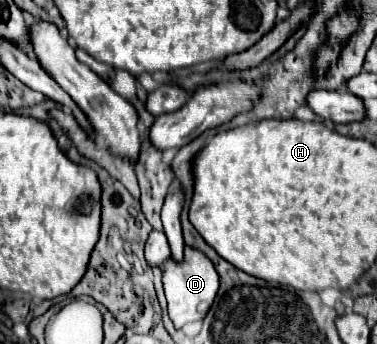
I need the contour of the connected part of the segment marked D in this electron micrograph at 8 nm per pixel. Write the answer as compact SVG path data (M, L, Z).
M185 246L185 258L181 262L175 262L175 258L167 260L163 270L163 288L169 304L169 318L173 320L175 328L181 328L189 322L205 318L219 290L219 274L213 262L201 250Z

